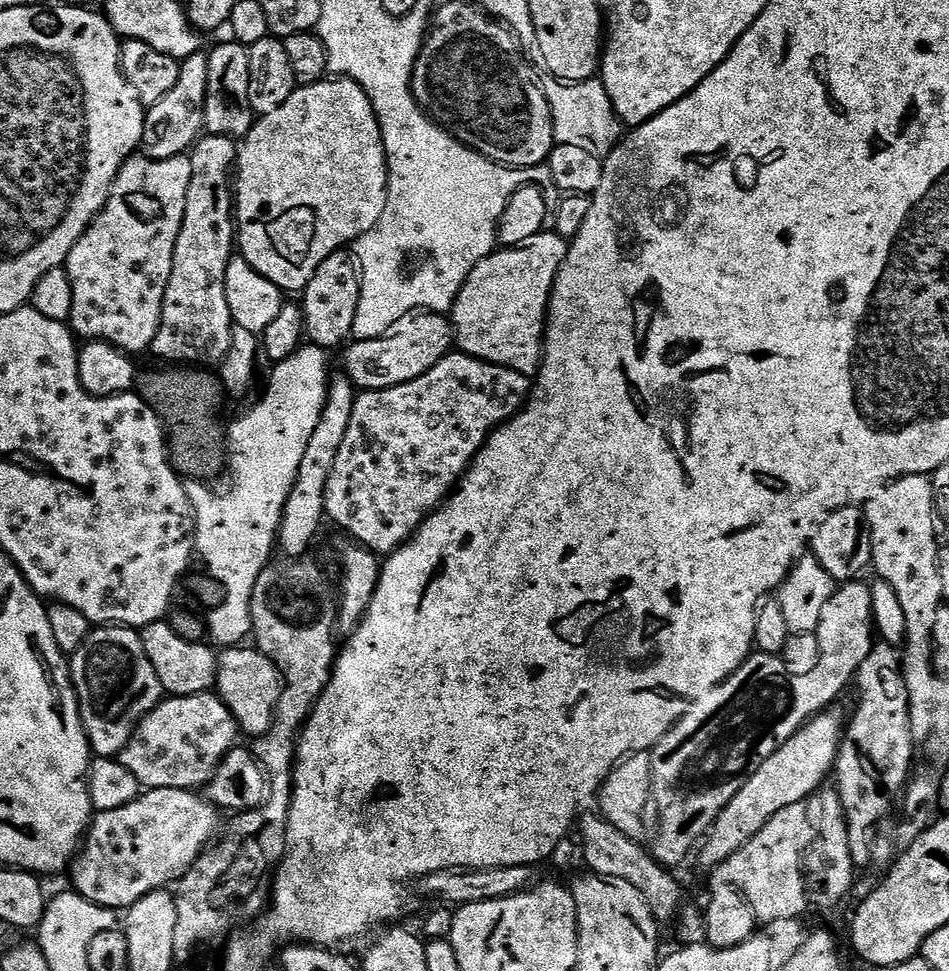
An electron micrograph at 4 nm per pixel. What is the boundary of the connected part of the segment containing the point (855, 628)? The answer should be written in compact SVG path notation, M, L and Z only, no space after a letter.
M844 582L836 589L836 593L826 602L826 606L822 606L822 618L820 625L817 626L815 634L818 638L818 646L820 647L820 657L818 658L818 666L814 666L814 670L810 670L810 674L805 676L792 677L793 686L796 687L794 694L794 706L792 708L792 716L788 716L788 720L784 720L784 724L780 724L780 728L776 728L776 740L786 743L799 728L804 727L814 716L819 716L840 696L840 691L844 687L851 685L856 678L856 672L862 666L862 662L866 660L870 654L874 643L874 625L872 623L872 589L867 583L861 582Z

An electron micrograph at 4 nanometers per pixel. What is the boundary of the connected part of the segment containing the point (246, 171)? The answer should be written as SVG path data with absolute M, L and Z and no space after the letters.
M325 78L316 84L305 84L297 87L295 92L278 106L278 110L270 110L270 114L259 117L253 123L247 136L243 137L238 148L236 167L234 169L234 223L238 229L238 252L258 274L269 279L284 294L303 293L304 288L314 278L314 270L330 258L330 254L355 245L361 236L382 218L382 210L386 210L388 197L388 155L384 149L384 133L382 125L370 106L370 98L362 90L362 86L353 80L343 78Z

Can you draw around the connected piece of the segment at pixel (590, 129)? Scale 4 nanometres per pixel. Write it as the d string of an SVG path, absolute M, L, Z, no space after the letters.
M593 78L583 82L565 82L545 79L542 84L548 105L552 111L552 127L557 141L570 146L590 148L604 158L622 139L622 121L604 89L604 81Z

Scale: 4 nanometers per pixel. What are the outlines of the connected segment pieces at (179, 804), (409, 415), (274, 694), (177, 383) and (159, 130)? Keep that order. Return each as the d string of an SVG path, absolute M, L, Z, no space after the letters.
M153 788L145 791L134 802L130 802L126 806L118 806L118 810L96 812L92 817L92 823L88 825L88 831L84 837L82 851L70 864L72 880L76 883L76 885L74 885L75 891L98 906L113 910L119 910L119 908L121 908L121 910L127 910L132 907L134 902L138 902L138 898L142 898L151 892L167 889L173 882L181 880L186 874L186 870L190 870L190 866L194 866L196 859L204 853L204 849L217 839L218 829L221 827L219 815L221 816L221 813L218 811L216 805L208 803L203 795L197 794L195 791L186 788Z
M459 350L444 356L426 374L414 378L405 384L399 384L393 388L373 388L364 390L357 395L354 414L350 418L350 430L346 430L346 438L342 441L342 450L338 450L338 458L334 461L334 471L330 473L330 482L326 482L326 506L324 507L327 519L332 520L344 532L349 532L353 536L353 541L359 542L370 552L375 552L381 557L387 558L408 543L412 536L420 527L422 522L433 511L440 507L449 496L452 489L459 484L464 477L476 453L484 445L484 441L492 435L493 431L512 419L530 399L529 377L518 374L509 368L503 368L497 364L491 364L485 360L479 360L473 356L468 356Z
M228 646L219 653L214 688L225 706L234 714L243 735L245 732L251 738L259 738L272 728L281 687L282 677L276 663L255 647Z
M156 366L149 372L141 371L136 377L135 391L154 410L154 414L164 425L168 442L168 459L172 467L181 477L192 482L212 482L212 479L223 470L229 459L228 442L226 439L226 420L220 417L224 408L226 389L223 379L215 376L215 371L205 370L200 366Z
M203 51L195 52L190 58L180 61L180 73L178 82L174 82L174 90L170 90L170 94L166 94L166 98L157 104L151 105L144 118L143 147L152 160L169 160L185 155L200 139L205 131L204 103L209 78L208 57Z

